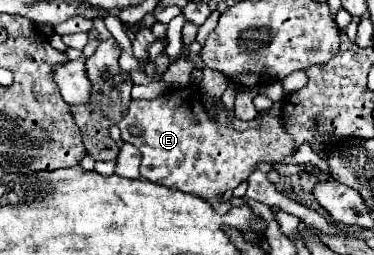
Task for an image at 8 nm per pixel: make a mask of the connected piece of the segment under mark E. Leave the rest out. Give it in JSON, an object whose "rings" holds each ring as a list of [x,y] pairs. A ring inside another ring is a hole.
{"rings":[[[181,88],[155,100],[133,100],[127,114],[119,122],[123,142],[131,142],[143,154],[141,178],[167,188],[197,194],[213,202],[225,190],[231,190],[247,180],[255,164],[283,162],[291,156],[293,142],[283,130],[279,118],[265,116],[261,130],[237,132],[233,130],[225,108],[217,118],[209,118],[201,96],[191,92],[193,88]],[[129,124],[141,128],[141,134],[133,138]]]}

